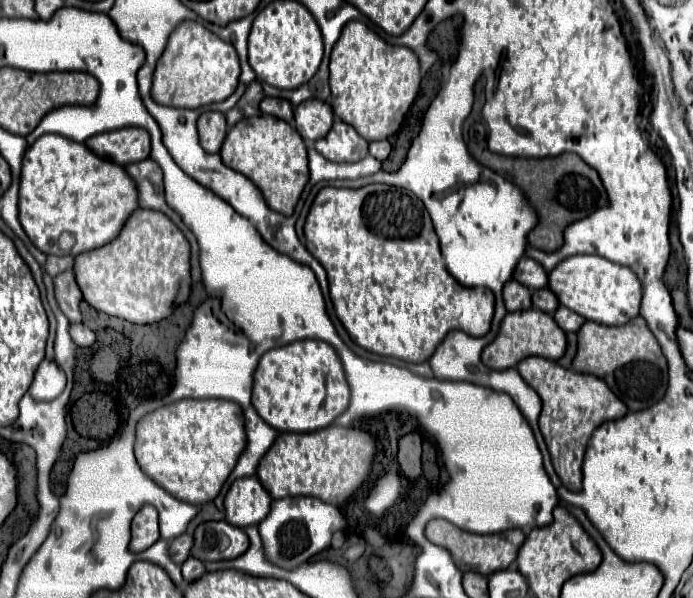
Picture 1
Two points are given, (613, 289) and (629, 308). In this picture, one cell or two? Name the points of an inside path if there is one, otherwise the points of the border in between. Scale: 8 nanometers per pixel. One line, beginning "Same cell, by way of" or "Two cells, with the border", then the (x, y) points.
Same cell, by way of (609, 297)

